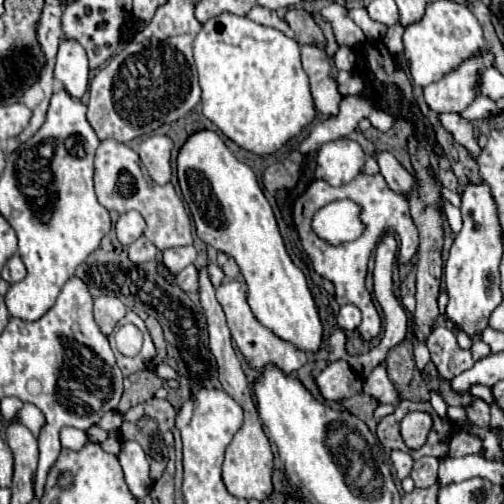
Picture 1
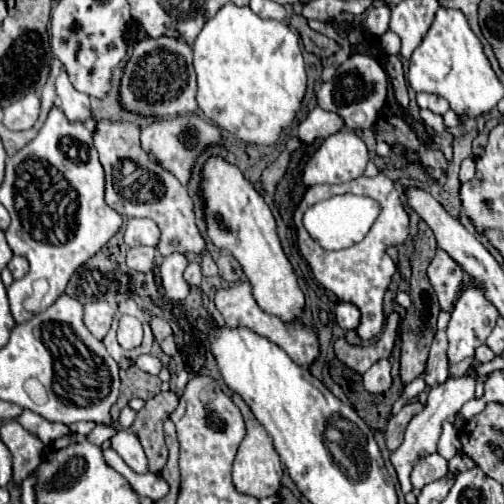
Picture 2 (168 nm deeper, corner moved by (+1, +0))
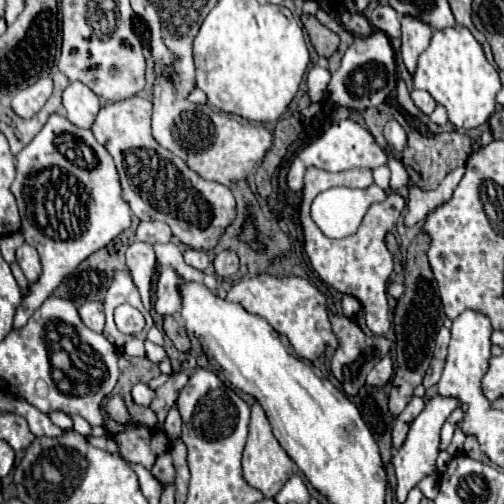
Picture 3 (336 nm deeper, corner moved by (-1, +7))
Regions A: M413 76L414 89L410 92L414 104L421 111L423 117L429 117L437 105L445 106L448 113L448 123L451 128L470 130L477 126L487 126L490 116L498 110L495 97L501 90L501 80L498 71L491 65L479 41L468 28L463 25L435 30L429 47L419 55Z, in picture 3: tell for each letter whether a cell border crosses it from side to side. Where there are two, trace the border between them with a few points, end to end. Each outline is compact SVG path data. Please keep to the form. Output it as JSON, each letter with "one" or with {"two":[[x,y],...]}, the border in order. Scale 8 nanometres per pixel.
{"A":{"two":[[414,89],[424,89],[438,104]]}}

